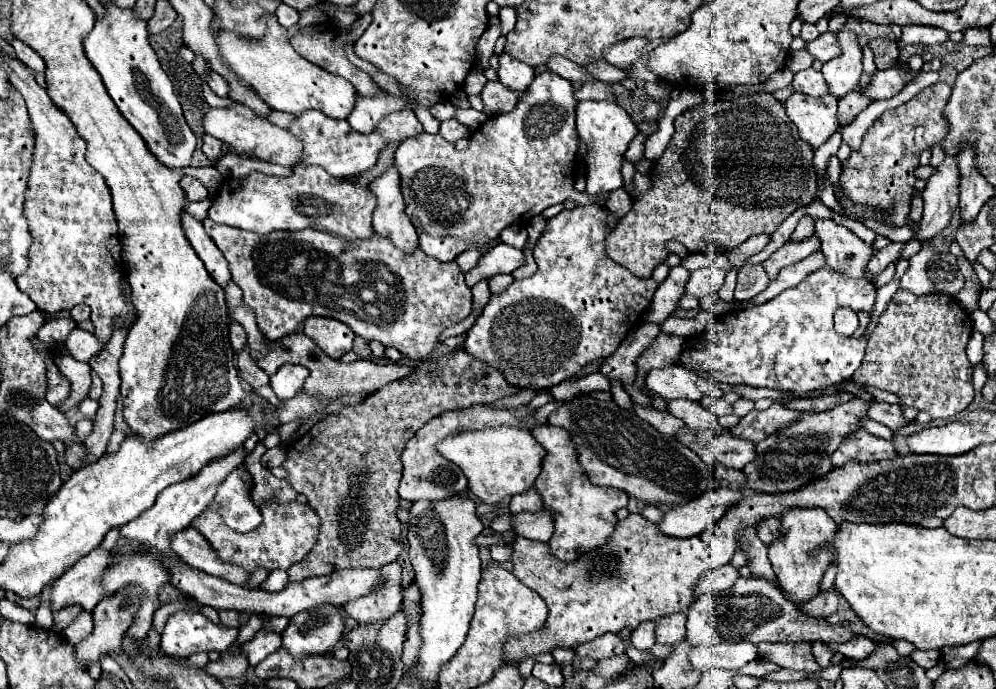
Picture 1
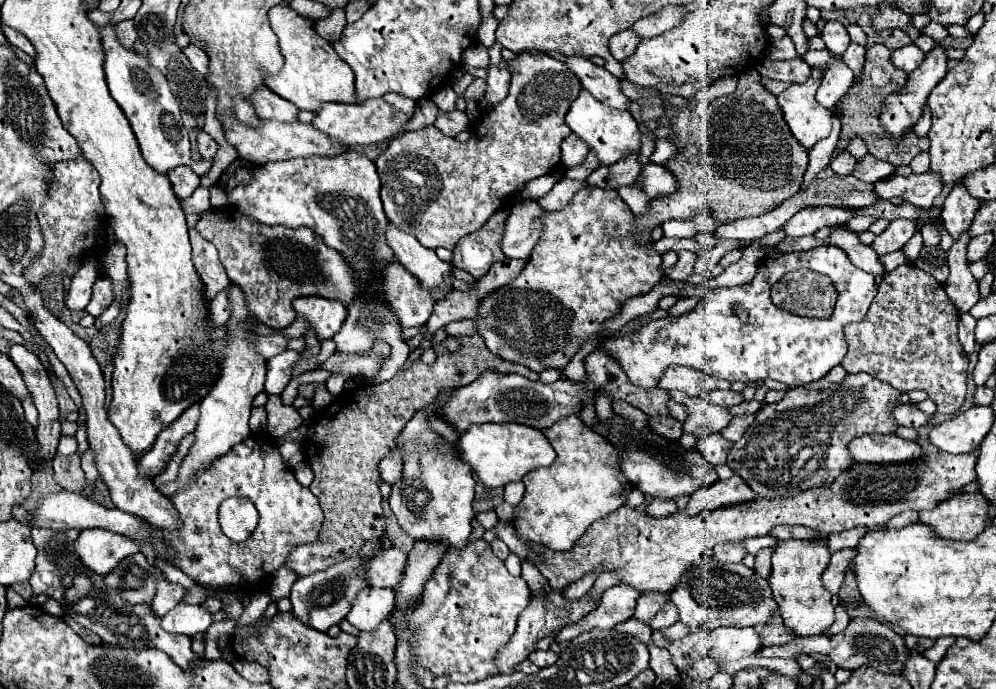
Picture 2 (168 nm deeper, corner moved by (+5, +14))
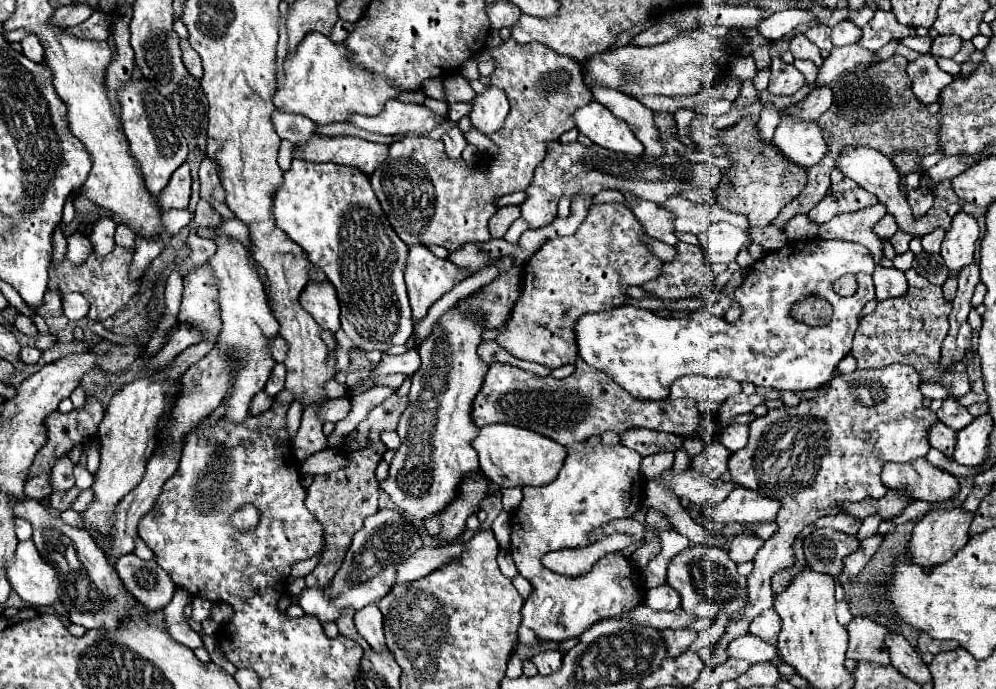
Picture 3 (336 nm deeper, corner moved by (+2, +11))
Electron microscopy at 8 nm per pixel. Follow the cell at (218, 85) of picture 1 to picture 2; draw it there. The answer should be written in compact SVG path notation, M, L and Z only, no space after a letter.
M189 44L187 48L183 48L183 54L189 58L191 66L193 66L197 72L201 72L203 76L209 72L209 56L207 56L201 48Z

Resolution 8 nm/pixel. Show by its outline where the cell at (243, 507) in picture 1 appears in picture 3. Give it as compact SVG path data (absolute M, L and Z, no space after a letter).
M244 505L242 509L238 509L234 513L232 521L238 529L254 529L260 521L260 513L258 513L258 509L254 509L254 505Z

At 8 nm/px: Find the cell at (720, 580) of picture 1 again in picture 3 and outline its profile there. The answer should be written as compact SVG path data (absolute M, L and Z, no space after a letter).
M738 535L732 539L730 543L730 559L734 563L744 563L744 561L752 561L752 557L756 555L756 551L764 545L764 539L756 537L756 535Z

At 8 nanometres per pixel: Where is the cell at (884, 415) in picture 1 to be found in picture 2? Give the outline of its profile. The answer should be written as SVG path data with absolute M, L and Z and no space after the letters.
M899 404L895 408L895 412L891 412L891 416L901 424L901 426L911 426L911 428L919 428L923 424L929 422L931 416L927 416L925 412L921 412L915 404Z

